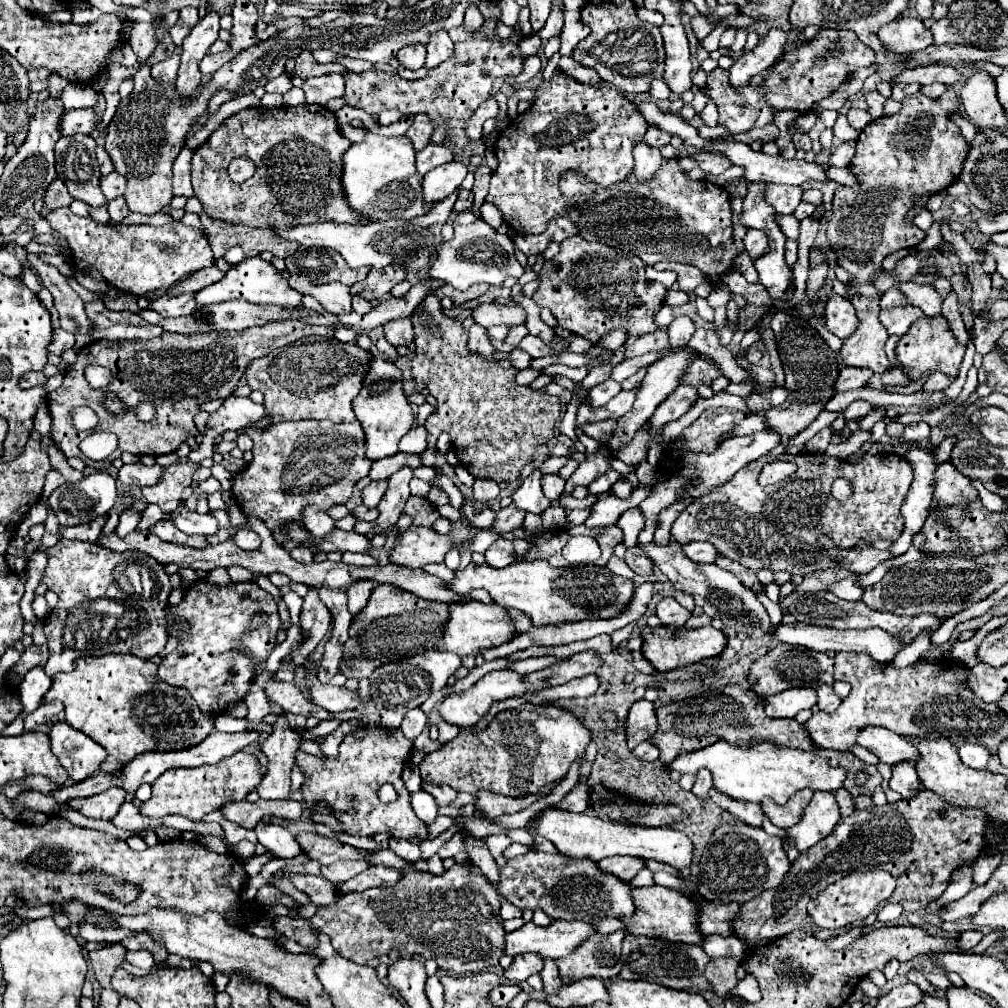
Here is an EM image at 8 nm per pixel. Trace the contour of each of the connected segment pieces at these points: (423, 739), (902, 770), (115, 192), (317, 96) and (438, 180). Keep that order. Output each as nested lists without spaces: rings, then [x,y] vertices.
[[[427,721],[422,733],[414,740],[414,747],[422,750],[426,756],[442,746],[438,740],[432,740],[430,738],[429,728],[431,725],[432,723],[430,721]]]
[[[905,762],[905,764],[895,764],[891,766],[893,770],[893,778],[889,780],[891,790],[899,792],[903,798],[911,798],[917,794],[921,782],[919,776],[915,772],[915,764],[913,762]]]
[[[117,172],[101,178],[101,190],[103,190],[103,194],[105,194],[107,200],[113,200],[113,198],[117,198],[117,196],[123,196],[125,184],[127,184],[125,176],[121,176],[121,174],[117,174]]]
[[[327,74],[319,78],[309,78],[303,82],[307,104],[325,106],[331,98],[341,98],[345,92],[345,80],[341,74]]]
[[[461,162],[443,164],[423,176],[423,202],[437,204],[451,196],[467,176],[467,166]]]

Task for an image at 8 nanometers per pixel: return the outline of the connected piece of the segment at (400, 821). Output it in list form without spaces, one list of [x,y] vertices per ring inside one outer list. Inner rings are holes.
[[[361,726],[355,732],[347,734],[339,744],[339,754],[335,758],[319,758],[299,750],[299,770],[305,776],[305,782],[301,786],[303,802],[311,810],[311,804],[315,804],[315,800],[327,800],[335,816],[339,816],[343,832],[351,836],[389,832],[395,838],[427,838],[427,824],[415,816],[410,803],[411,793],[407,792],[401,780],[401,770],[405,768],[411,750],[413,742],[403,736],[401,728],[391,730],[379,726]],[[385,782],[391,782],[399,794],[399,798],[391,804],[383,804],[377,796],[379,788]]]

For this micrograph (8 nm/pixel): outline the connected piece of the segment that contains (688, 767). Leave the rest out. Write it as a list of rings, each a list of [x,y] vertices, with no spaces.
[[[715,742],[703,750],[681,754],[677,760],[665,766],[667,772],[677,770],[681,774],[697,774],[701,768],[709,768],[713,774],[715,788],[719,792],[725,792],[727,796],[735,800],[747,800],[747,802],[761,802],[763,798],[773,798],[777,804],[787,804],[787,800],[803,790],[839,790],[843,788],[847,770],[841,766],[831,766],[829,758],[817,756],[813,752],[795,750],[789,746],[775,746],[775,744],[755,744],[755,746],[735,746],[727,742]]]

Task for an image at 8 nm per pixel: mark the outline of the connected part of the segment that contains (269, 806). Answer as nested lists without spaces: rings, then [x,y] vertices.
[[[227,800],[223,804],[221,814],[225,820],[235,822],[247,830],[253,830],[255,824],[267,816],[281,816],[281,818],[301,818],[303,810],[301,804],[295,800],[257,800],[257,802],[247,802],[247,800]]]

